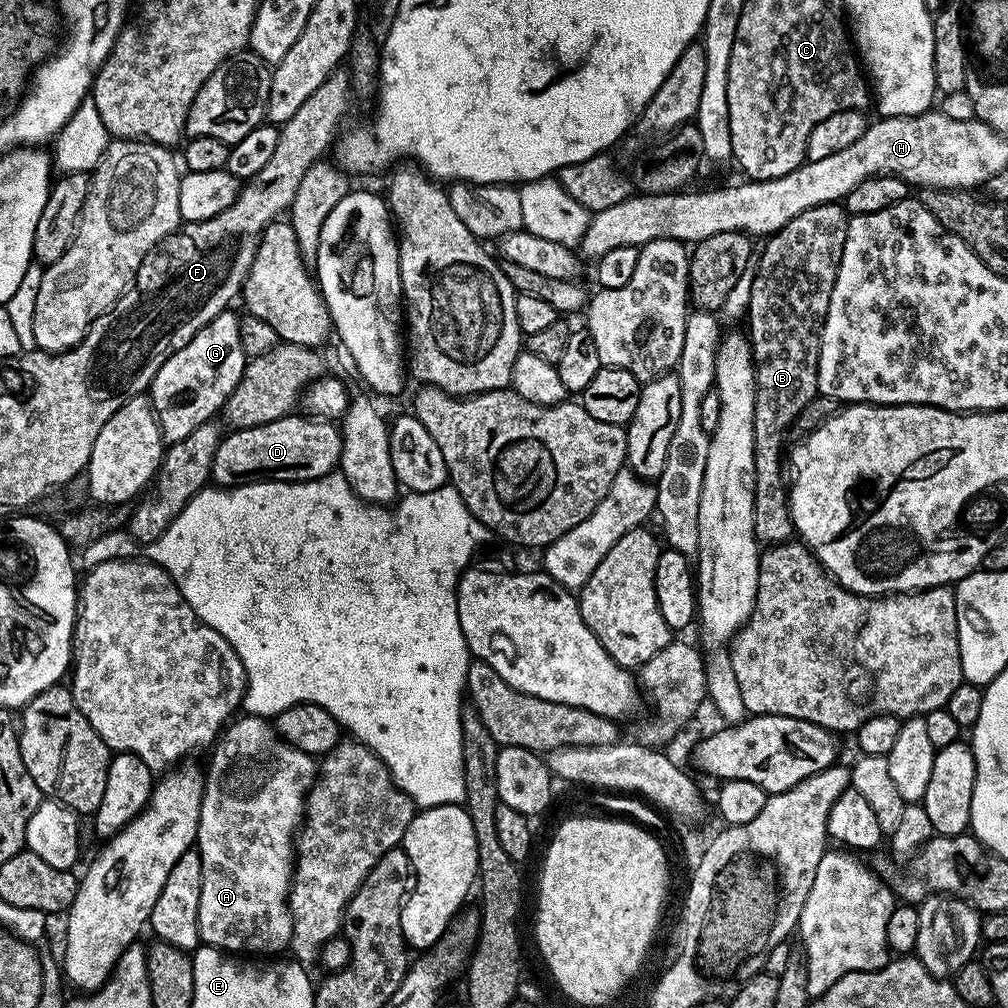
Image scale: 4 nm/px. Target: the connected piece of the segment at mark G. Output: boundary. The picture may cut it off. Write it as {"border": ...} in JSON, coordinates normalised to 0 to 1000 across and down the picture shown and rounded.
{"border":[[[230,308],[216,311],[203,325],[196,327],[196,331],[188,333],[187,340],[160,363],[154,384],[179,385],[179,433],[188,431],[207,416],[206,408],[214,397],[210,385],[229,387],[240,375],[244,354],[238,338],[238,318],[239,314],[233,313]]]}

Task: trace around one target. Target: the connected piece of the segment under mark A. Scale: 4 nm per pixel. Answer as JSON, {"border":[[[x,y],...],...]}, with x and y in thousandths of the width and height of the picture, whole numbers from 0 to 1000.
{"border":[[[239,709],[231,713],[221,723],[220,733],[209,743],[210,755],[202,766],[202,791],[196,815],[196,827],[193,840],[198,842],[200,851],[200,891],[196,891],[196,923],[198,932],[207,940],[216,940],[227,946],[254,946],[250,944],[266,944],[262,946],[278,946],[290,936],[290,908],[286,902],[286,883],[290,876],[292,860],[292,830],[302,812],[302,795],[306,785],[310,783],[315,769],[314,755],[306,746],[296,744],[285,738],[278,731],[273,721],[261,710]]]}

